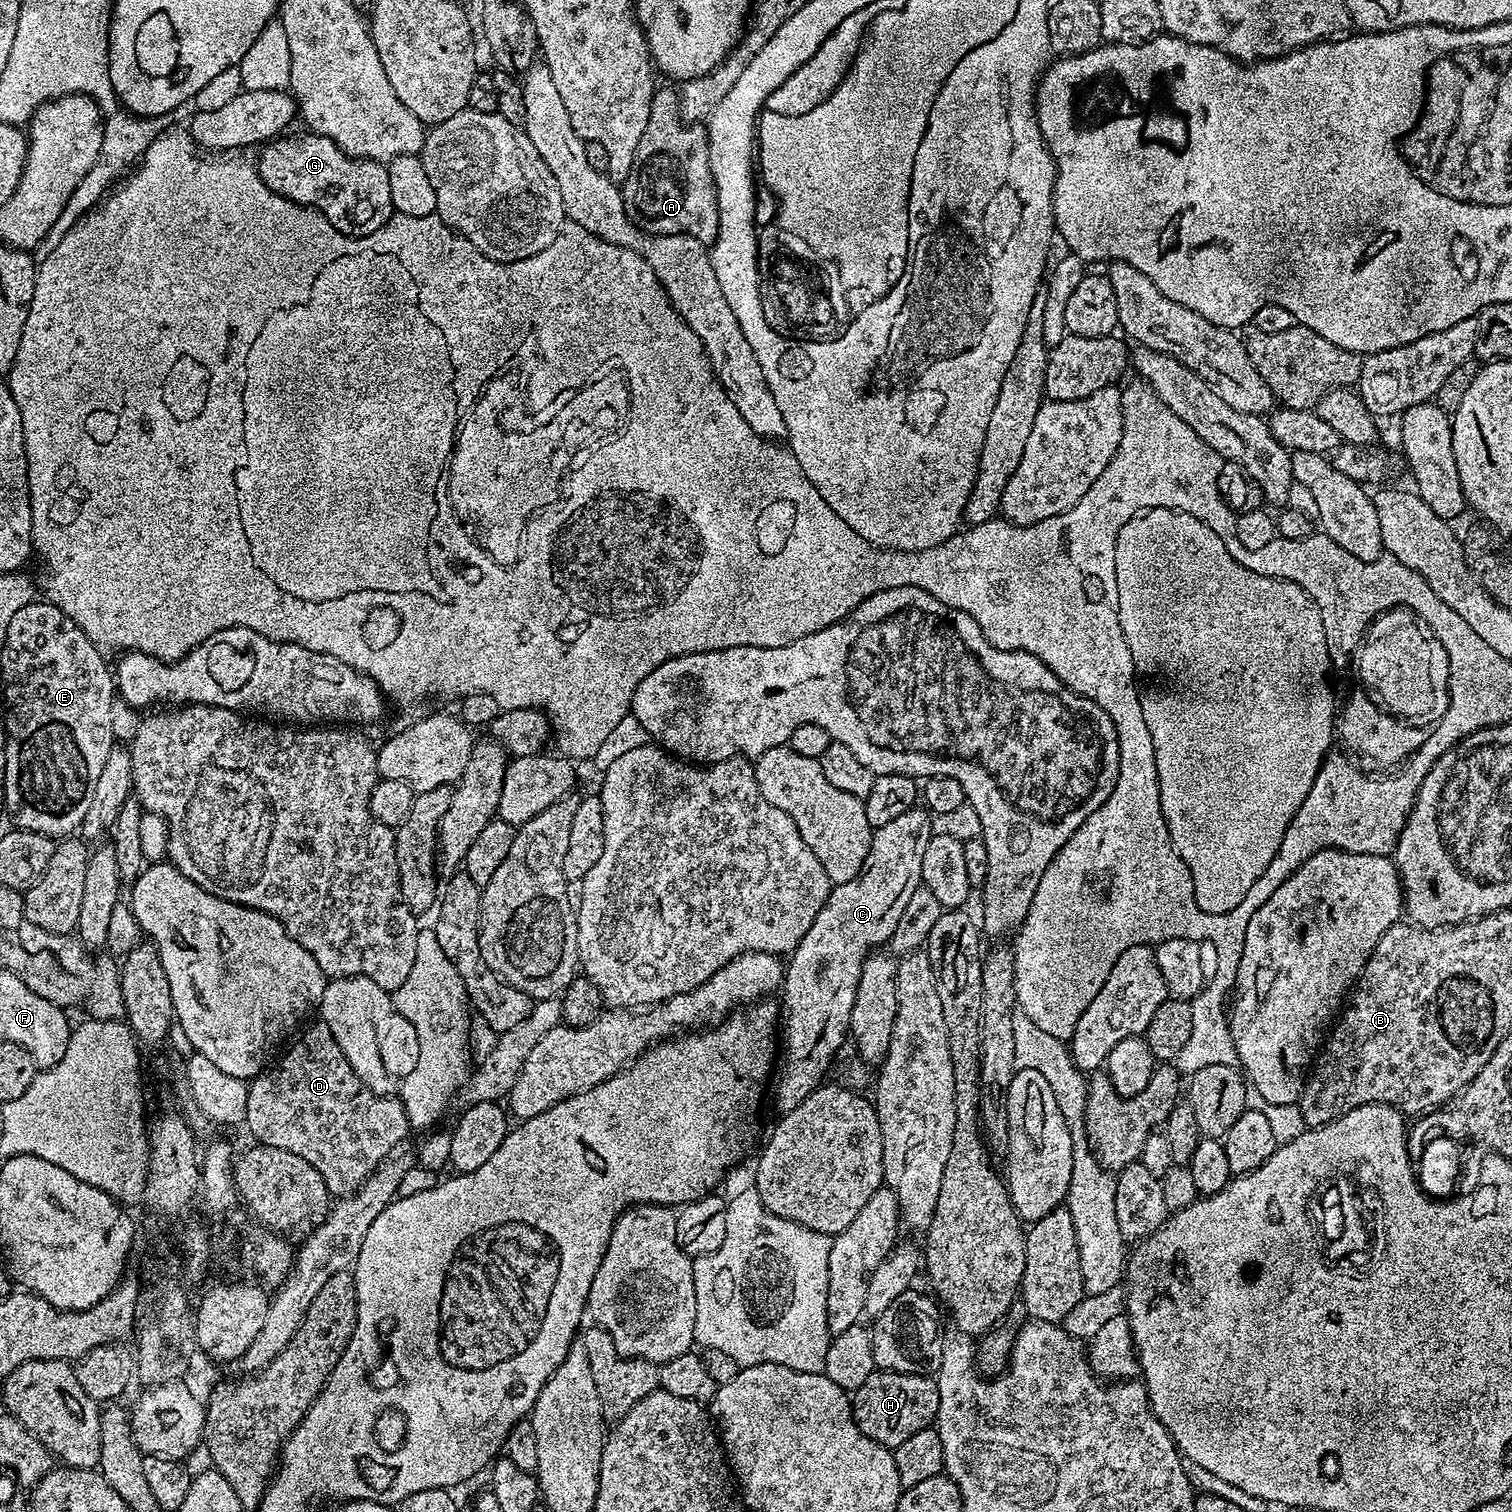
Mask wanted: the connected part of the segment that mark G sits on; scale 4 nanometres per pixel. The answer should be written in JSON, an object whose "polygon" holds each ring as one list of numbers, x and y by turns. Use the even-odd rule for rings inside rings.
{"polygon":[[285,135,259,149,258,171,265,186,282,198,303,204,306,208,316,209,336,231,343,233,344,236,368,236,379,230,394,214,390,202,390,178,387,167,375,160,357,160,345,156,335,144,331,144,321,136,303,135]]}

